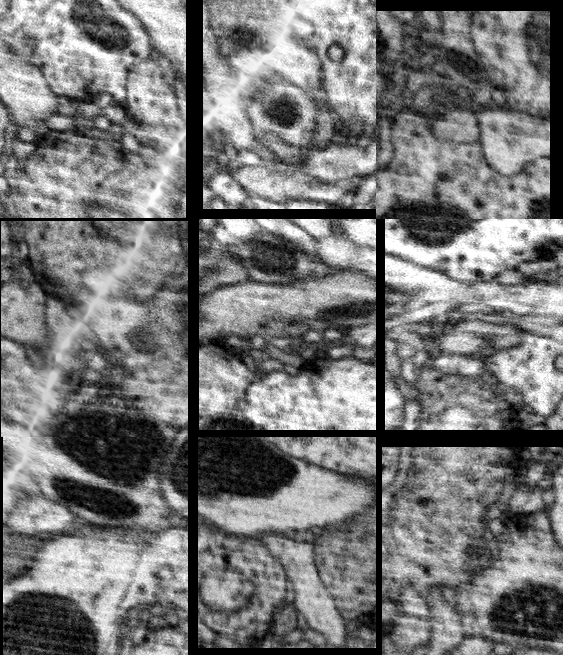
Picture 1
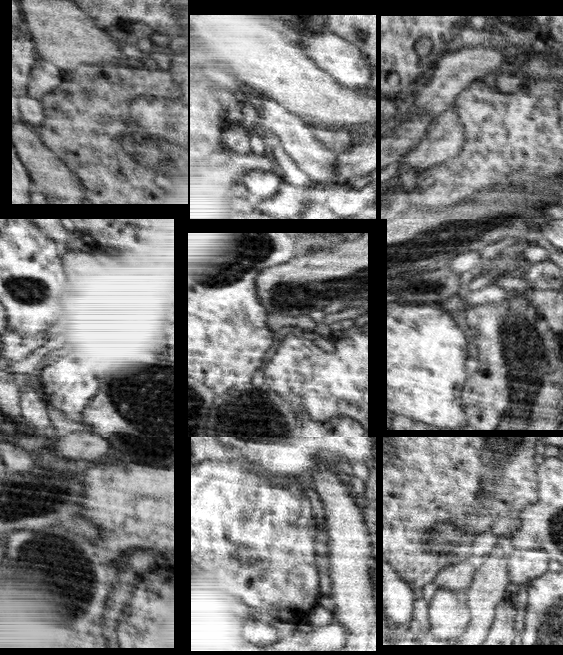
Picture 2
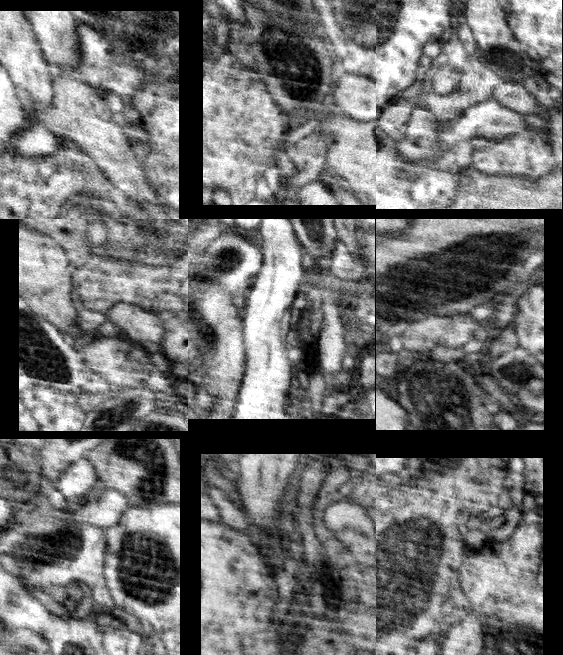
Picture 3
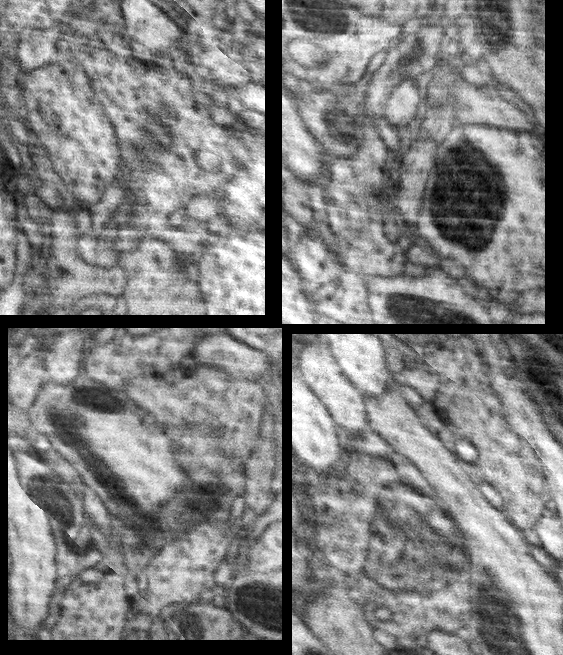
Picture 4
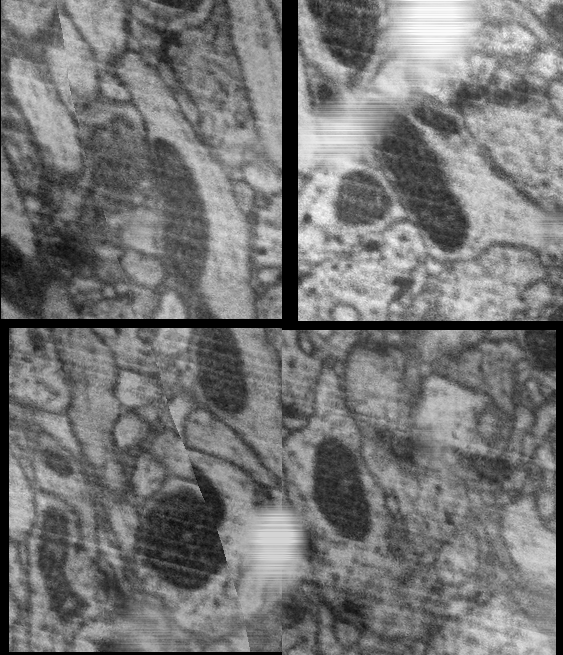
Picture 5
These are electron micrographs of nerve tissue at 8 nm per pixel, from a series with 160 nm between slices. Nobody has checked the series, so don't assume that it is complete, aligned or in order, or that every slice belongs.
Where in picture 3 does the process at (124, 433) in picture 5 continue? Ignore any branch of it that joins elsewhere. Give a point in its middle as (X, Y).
(81, 479)

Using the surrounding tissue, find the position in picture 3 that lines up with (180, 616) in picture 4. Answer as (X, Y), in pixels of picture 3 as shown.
(442, 377)

